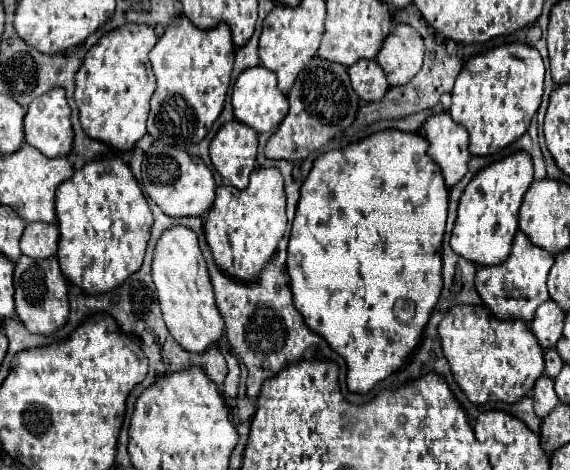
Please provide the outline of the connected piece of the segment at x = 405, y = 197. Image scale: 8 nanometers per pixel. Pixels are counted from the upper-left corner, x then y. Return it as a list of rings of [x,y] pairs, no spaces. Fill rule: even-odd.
[[[383,130],[377,132],[365,140],[359,140],[355,144],[349,144],[347,148],[341,150],[329,150],[321,154],[315,162],[313,168],[307,176],[307,180],[301,186],[301,198],[297,204],[295,220],[291,226],[291,238],[289,238],[289,248],[287,248],[287,274],[289,274],[289,286],[293,292],[293,302],[295,308],[301,312],[305,324],[317,332],[321,338],[327,340],[327,344],[343,356],[347,362],[347,388],[349,392],[357,394],[367,394],[379,380],[385,380],[391,376],[395,370],[403,366],[407,356],[417,348],[423,328],[427,326],[431,312],[435,304],[439,302],[439,294],[443,288],[443,260],[441,260],[441,242],[445,234],[445,222],[447,222],[447,188],[441,178],[439,166],[433,162],[433,158],[427,154],[427,142],[419,134],[411,132],[401,132],[401,130]],[[399,300],[409,300],[415,304],[415,316],[411,322],[401,322],[395,314],[395,304]]]

